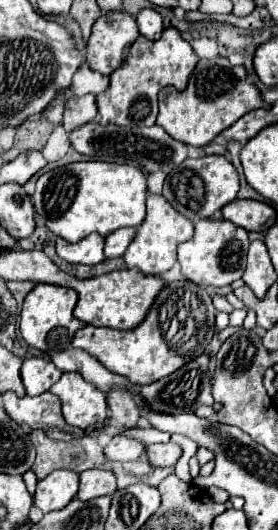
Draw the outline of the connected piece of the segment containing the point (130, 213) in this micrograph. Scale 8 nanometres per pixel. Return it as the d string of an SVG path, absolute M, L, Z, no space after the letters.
M92 160L44 172L36 182L32 202L38 218L50 232L68 242L78 242L92 232L108 236L124 226L140 226L146 216L146 190L148 186L142 170L128 164Z

